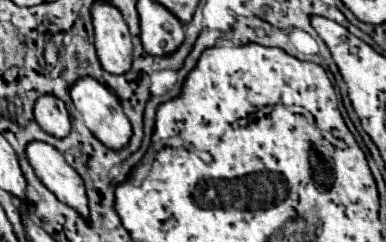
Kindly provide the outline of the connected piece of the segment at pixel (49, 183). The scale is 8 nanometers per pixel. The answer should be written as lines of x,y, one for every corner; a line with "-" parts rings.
45,142
27,144
27,158
41,178
41,182
67,206
79,212
81,218
89,218
89,204
85,184
81,176
65,162
59,150

